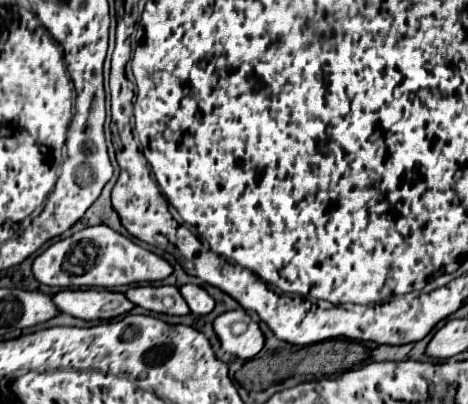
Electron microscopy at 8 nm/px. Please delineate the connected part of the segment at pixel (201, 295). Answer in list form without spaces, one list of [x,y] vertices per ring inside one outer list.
[[[182,285],[180,293],[184,297],[184,301],[188,303],[190,311],[194,315],[206,315],[214,309],[214,299],[210,297],[210,293],[204,287],[198,285]]]

